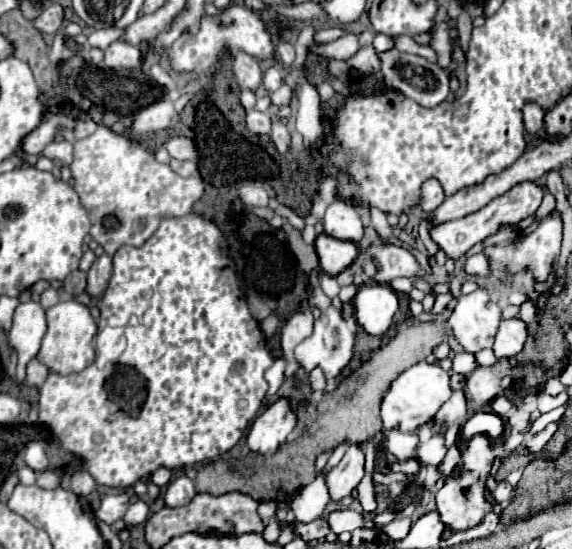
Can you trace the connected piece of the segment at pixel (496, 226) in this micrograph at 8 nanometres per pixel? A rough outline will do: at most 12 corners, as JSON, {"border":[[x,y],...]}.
{"border":[[521,182],[465,218],[429,228],[459,260],[503,226],[533,216],[543,188]]}

